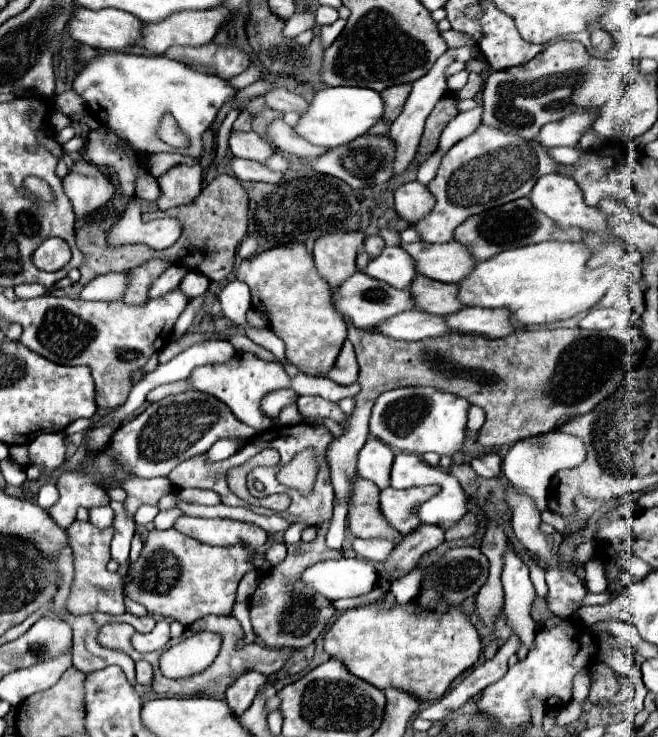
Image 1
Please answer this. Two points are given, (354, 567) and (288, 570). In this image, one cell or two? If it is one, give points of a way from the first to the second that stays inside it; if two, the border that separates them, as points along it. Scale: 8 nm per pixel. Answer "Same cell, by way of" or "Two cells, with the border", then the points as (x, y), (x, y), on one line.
Two cells, with the border (332, 602), (322, 595), (317, 595), (309, 587), (303, 585), (300, 576), (306, 568), (313, 566), (315, 563), (324, 560), (340, 559), (345, 555)

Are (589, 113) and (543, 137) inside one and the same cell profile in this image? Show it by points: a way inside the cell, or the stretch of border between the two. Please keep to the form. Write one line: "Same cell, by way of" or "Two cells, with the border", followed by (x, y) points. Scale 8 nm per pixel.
Same cell, by way of (566, 130)

